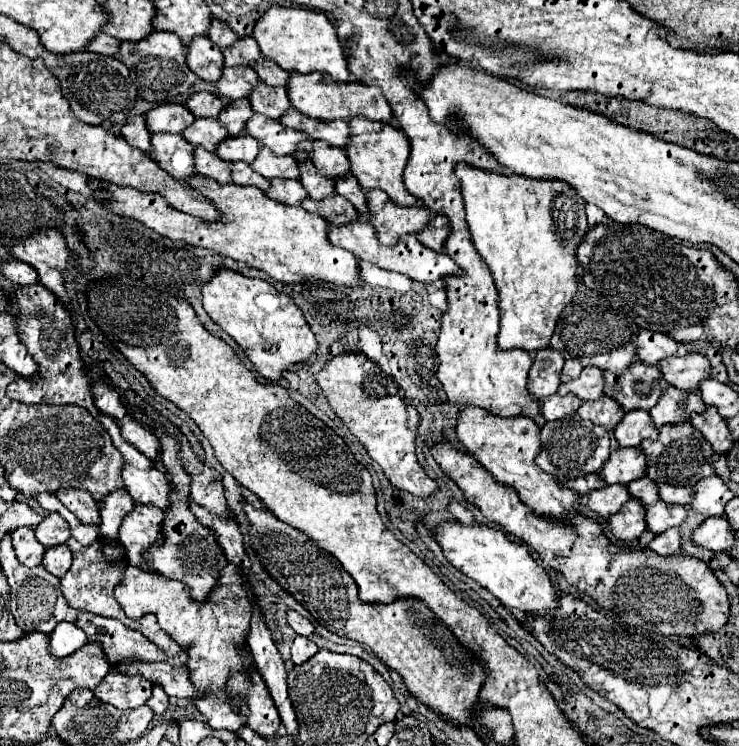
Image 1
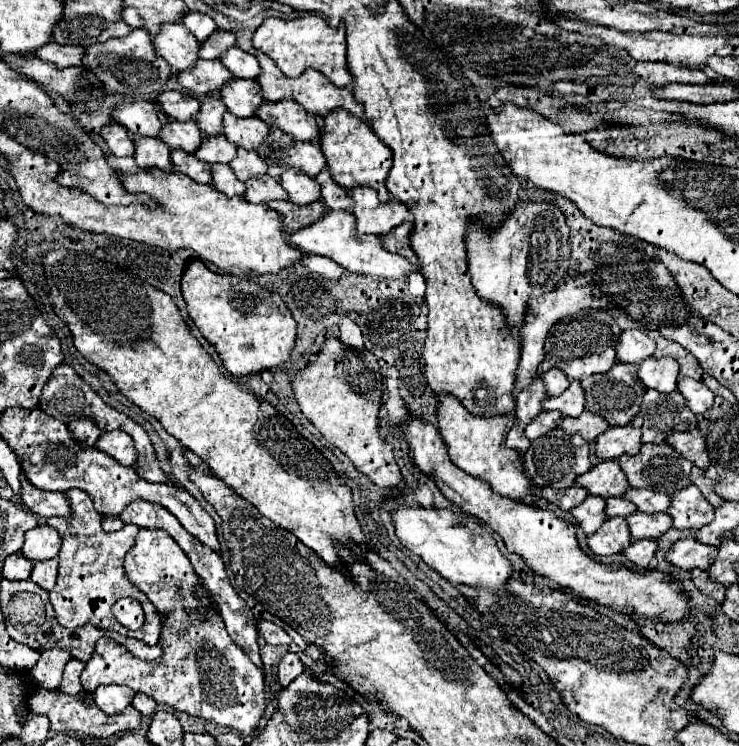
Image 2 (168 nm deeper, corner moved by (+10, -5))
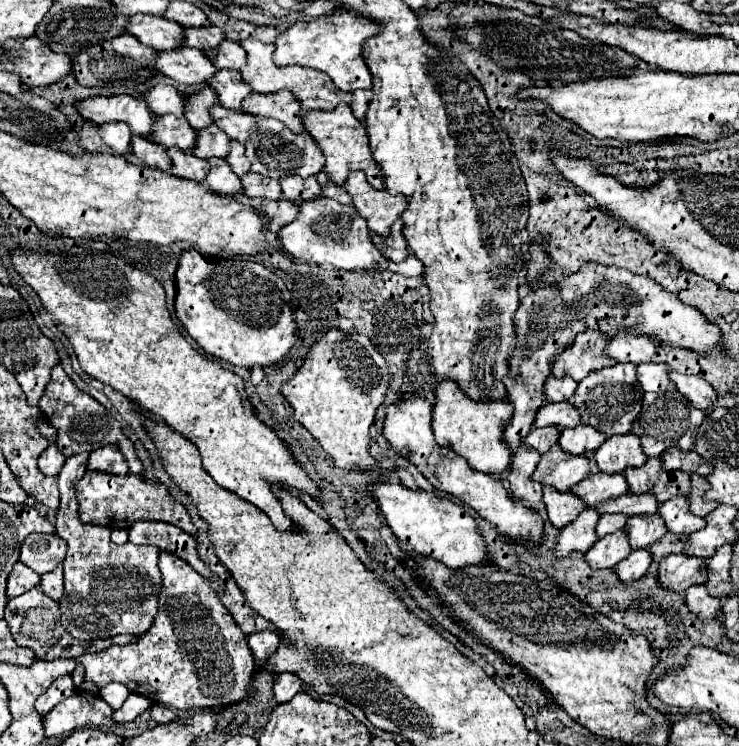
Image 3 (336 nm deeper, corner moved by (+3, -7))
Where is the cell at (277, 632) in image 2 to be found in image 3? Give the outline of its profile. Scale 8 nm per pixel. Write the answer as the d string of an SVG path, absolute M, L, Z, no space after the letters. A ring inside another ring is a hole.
M272 630L254 632L248 636L248 646L250 646L256 662L266 662L280 646L280 636L278 636L278 632L272 632Z

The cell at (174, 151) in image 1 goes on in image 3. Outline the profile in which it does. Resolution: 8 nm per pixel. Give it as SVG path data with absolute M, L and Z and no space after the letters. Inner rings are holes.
M134 136L132 138L132 152L150 168L158 168L158 170L164 170L164 172L168 172L172 168L172 160L170 160L166 148L148 140L148 138Z

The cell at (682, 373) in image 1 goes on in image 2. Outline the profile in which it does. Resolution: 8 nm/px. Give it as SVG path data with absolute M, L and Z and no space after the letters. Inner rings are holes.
M647 358L639 364L639 380L657 392L673 392L677 390L679 366L673 358Z

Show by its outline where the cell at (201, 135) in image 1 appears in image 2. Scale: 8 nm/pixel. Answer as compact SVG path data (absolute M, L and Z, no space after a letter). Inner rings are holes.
M189 120L189 122L169 122L161 128L161 134L157 134L157 138L161 138L171 150L173 148L181 148L187 154L195 154L195 150L201 144L201 130L199 126Z

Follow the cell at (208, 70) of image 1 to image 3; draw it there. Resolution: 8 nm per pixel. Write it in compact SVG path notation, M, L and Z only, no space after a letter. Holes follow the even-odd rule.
M132 16L126 32L134 34L144 46L154 48L156 52L172 52L184 46L184 26L164 16Z

